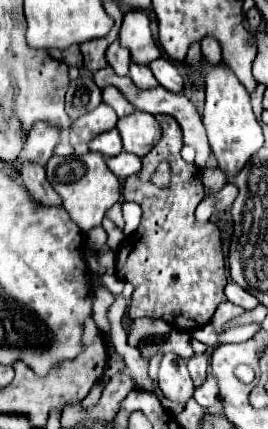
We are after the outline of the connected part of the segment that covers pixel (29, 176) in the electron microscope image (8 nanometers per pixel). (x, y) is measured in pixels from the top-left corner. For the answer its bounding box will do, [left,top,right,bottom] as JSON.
[21,161,61,205]

